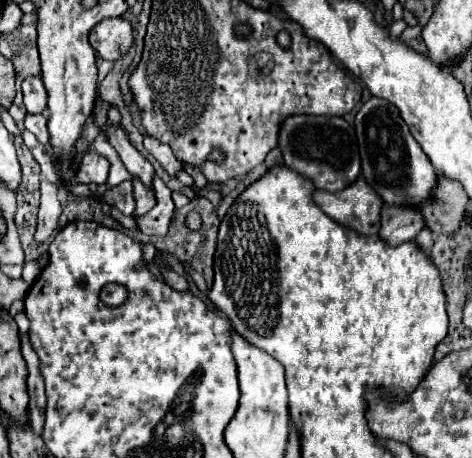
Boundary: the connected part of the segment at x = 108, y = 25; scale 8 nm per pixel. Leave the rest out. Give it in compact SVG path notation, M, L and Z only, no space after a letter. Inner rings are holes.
M124 17L104 19L92 29L90 43L102 59L118 61L120 57L124 57L130 51L134 43L132 25Z

